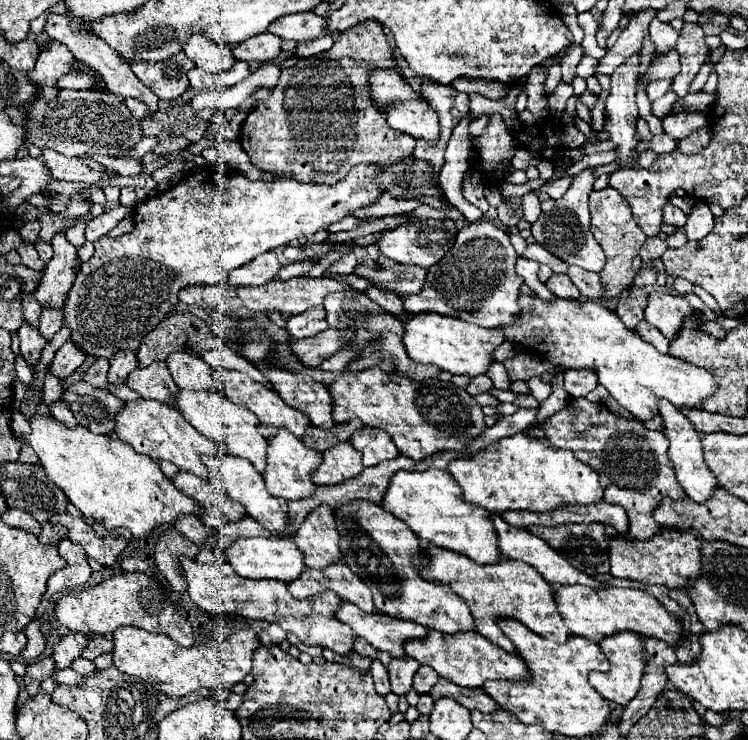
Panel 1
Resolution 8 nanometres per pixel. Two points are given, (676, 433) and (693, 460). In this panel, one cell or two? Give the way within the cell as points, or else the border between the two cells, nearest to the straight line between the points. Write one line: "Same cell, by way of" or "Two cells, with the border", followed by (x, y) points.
Same cell, by way of (684, 446)

